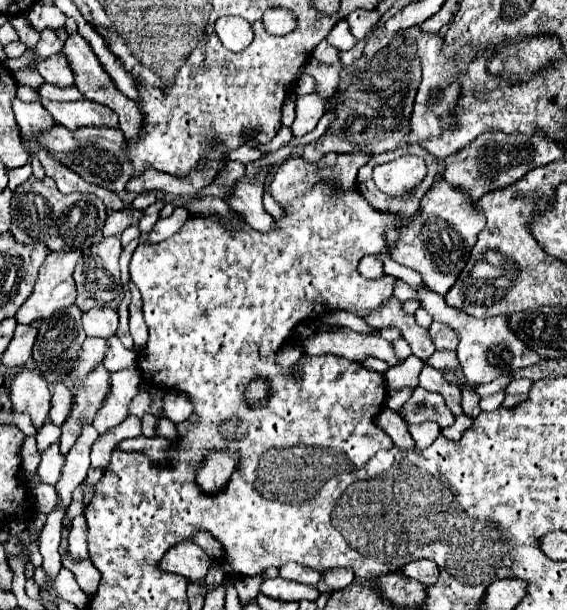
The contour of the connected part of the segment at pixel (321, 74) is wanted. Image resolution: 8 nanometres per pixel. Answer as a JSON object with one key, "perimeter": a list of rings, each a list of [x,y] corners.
{"perimeter":[[[311,58],[306,62],[302,73],[307,73],[315,80],[316,93],[320,93],[324,99],[330,97],[330,93],[334,93],[340,81],[340,71],[342,70],[341,64],[325,65],[317,63],[317,60]]]}

